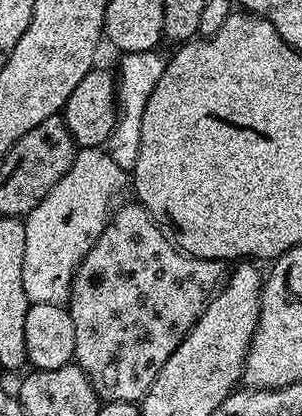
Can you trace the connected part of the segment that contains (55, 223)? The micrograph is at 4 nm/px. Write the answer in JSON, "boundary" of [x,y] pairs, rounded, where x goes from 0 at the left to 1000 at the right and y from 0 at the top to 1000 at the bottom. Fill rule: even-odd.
{"boundary":[[[275,356],[252,368],[242,394],[228,404],[228,413],[215,413],[215,423],[202,423],[202,433],[189,433],[189,442],[175,442],[175,452],[142,478],[123,490],[123,500],[109,500],[109,510],[86,517],[83,524],[83,625],[76,627],[76,680],[83,683],[83,712],[93,728],[132,726],[136,731],[209,731],[232,719],[235,675],[248,661],[248,649],[262,639],[265,625],[295,606],[295,596],[334,567],[334,558],[354,546],[354,526],[374,512],[374,498],[384,493],[381,474],[427,447],[427,418],[411,401],[387,394],[387,385],[374,385],[374,375],[341,356]]]}

